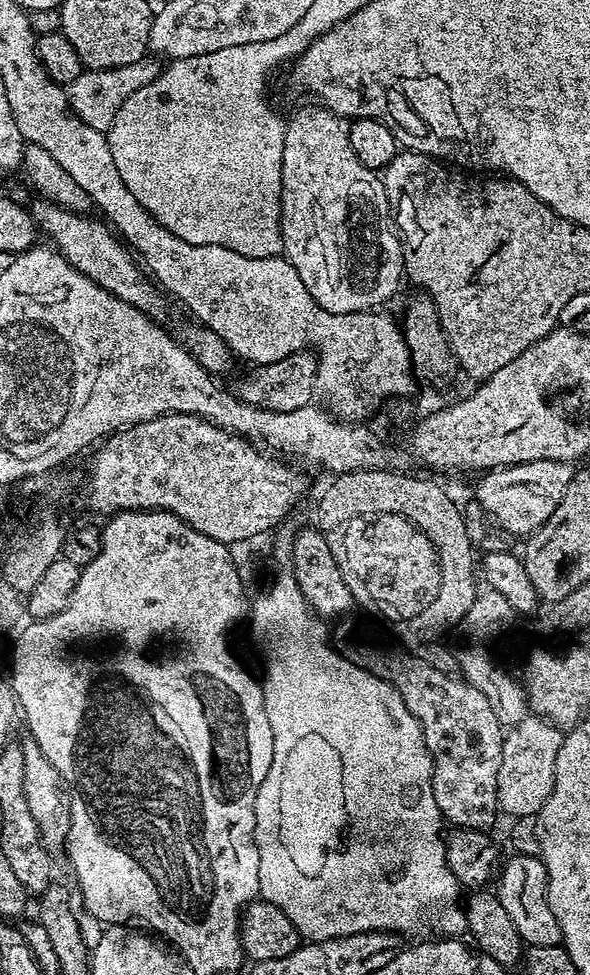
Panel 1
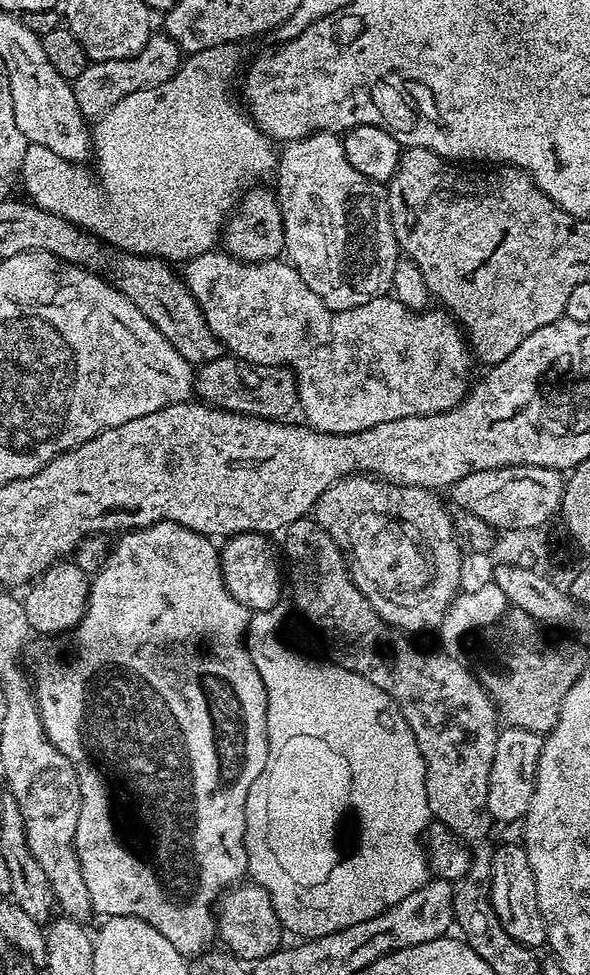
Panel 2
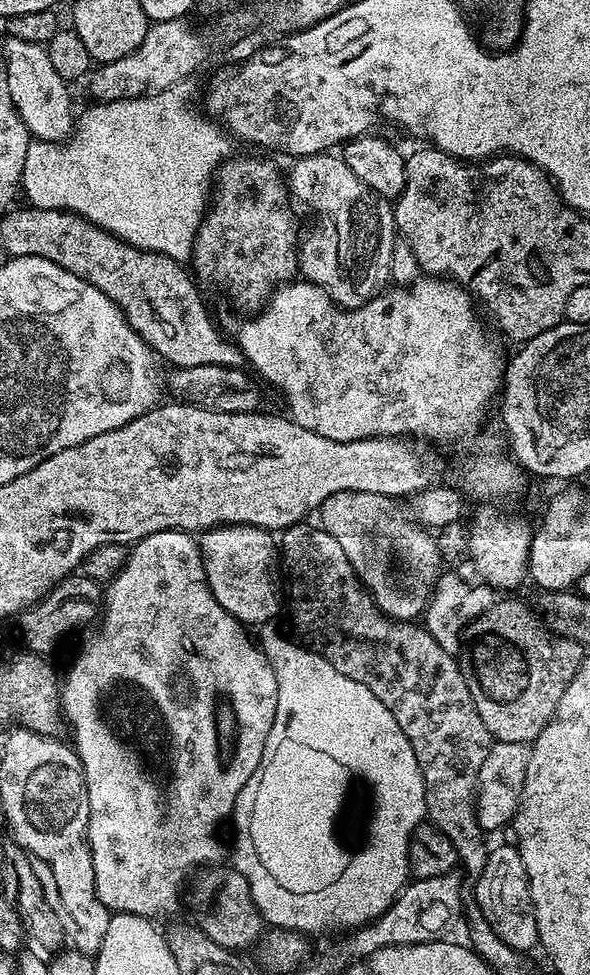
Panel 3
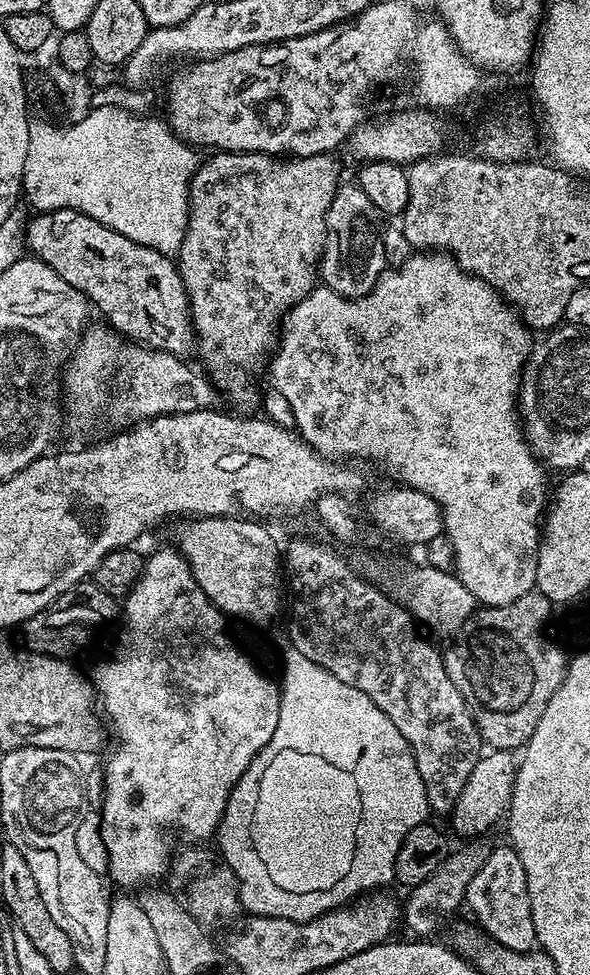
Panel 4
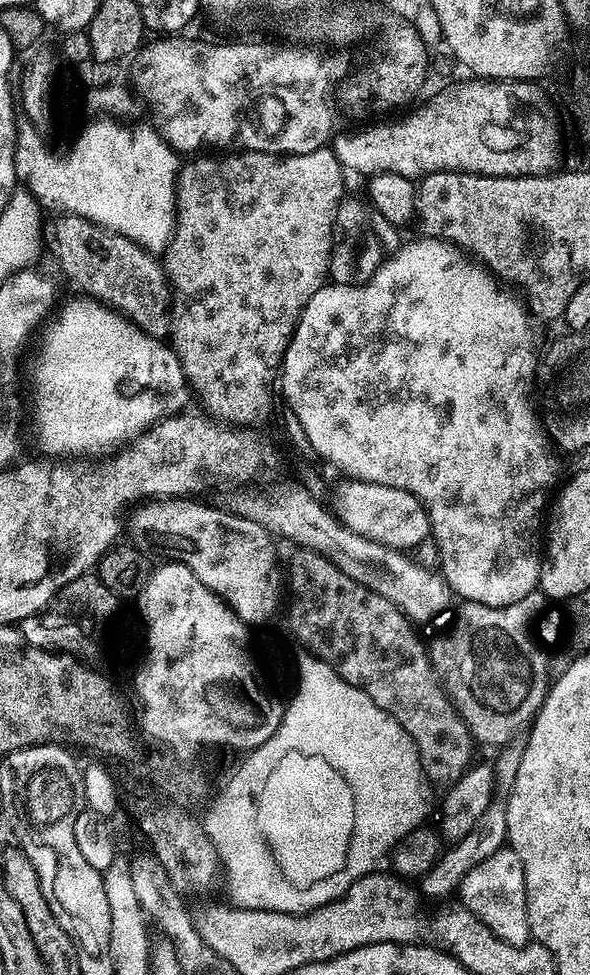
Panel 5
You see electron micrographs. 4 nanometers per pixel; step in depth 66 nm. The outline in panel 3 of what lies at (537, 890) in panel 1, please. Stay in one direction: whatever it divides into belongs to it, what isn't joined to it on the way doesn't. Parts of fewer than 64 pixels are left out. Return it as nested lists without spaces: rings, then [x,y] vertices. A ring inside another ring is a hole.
[[[511,843],[500,844],[488,853],[488,862],[480,877],[474,880],[476,898],[474,904],[485,915],[494,933],[514,951],[531,953],[540,943],[538,922],[534,918],[534,906],[530,898],[530,886],[526,866],[522,866],[522,854]]]

